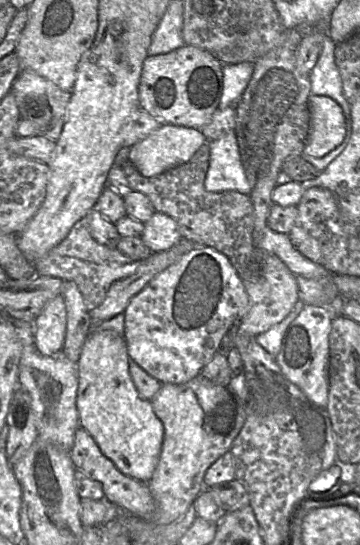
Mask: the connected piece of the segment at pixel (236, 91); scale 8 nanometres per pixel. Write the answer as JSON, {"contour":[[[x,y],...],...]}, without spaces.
{"contour":[[[254,63],[223,64],[223,91],[218,108],[236,108],[253,75]]]}

